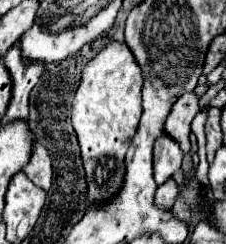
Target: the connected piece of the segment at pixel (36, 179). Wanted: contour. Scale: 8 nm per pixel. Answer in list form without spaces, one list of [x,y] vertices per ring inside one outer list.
[[[35,145],[33,147],[33,155],[31,161],[25,165],[23,173],[41,189],[49,191],[51,181],[53,181],[53,165],[51,165],[51,157],[47,153],[47,149],[43,145]]]

